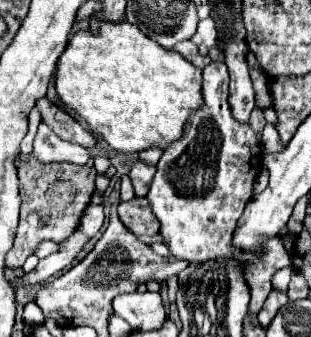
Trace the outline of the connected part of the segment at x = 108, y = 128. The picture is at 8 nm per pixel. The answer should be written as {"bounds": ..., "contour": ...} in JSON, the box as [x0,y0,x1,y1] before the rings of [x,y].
{"bounds":[56,22,202,154],"contour":[[[106,22],[100,24],[98,36],[90,30],[80,30],[72,36],[56,66],[56,90],[62,102],[84,118],[90,130],[100,134],[114,150],[126,154],[148,150],[152,146],[164,150],[182,136],[186,120],[202,106],[202,70],[184,60],[178,52],[166,50],[146,38],[134,24]]]}

